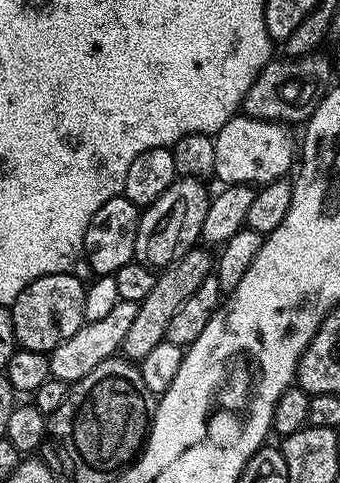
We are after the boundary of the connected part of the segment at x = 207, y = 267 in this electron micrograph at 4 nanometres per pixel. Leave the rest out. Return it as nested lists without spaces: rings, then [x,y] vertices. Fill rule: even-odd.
[[[193,247],[186,251],[186,255],[182,255],[182,259],[159,270],[154,291],[150,291],[146,299],[138,302],[138,316],[134,318],[134,324],[126,334],[126,339],[122,339],[120,344],[120,353],[129,361],[139,363],[153,347],[158,347],[158,343],[165,341],[166,327],[170,327],[170,319],[174,319],[178,307],[182,307],[182,303],[186,303],[186,299],[190,299],[190,295],[194,295],[198,287],[202,287],[206,278],[213,276],[214,257],[207,252],[211,253],[207,248]]]

